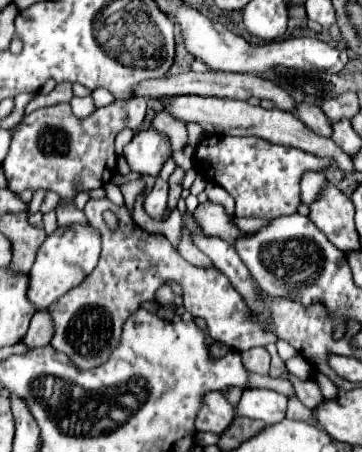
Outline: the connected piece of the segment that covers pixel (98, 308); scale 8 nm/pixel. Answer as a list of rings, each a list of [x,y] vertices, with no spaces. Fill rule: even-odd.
[[[89,200],[85,216],[103,236],[103,252],[97,268],[73,290],[61,296],[49,314],[55,322],[55,336],[51,346],[71,358],[81,368],[95,368],[109,358],[121,338],[121,328],[129,314],[133,314],[143,300],[153,300],[159,286],[173,280],[183,288],[183,306],[193,317],[202,318],[209,328],[213,340],[231,346],[233,350],[249,350],[253,346],[265,346],[277,342],[277,336],[265,332],[249,318],[249,310],[243,298],[233,290],[231,282],[217,268],[199,268],[179,256],[171,242],[163,234],[149,234],[139,228],[129,216],[127,208],[119,208],[109,200]],[[111,210],[117,214],[117,230],[107,228],[103,212]]]

